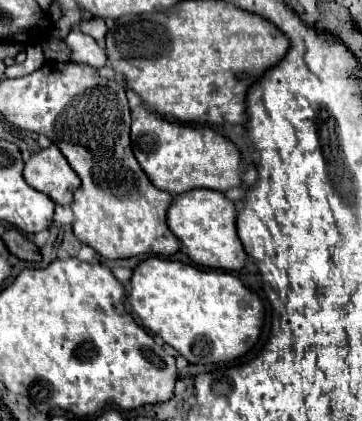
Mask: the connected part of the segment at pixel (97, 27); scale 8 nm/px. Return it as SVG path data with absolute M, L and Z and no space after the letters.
M93 18L89 21L83 21L80 26L83 33L92 36L96 41L103 40L108 32L106 20L102 18Z

